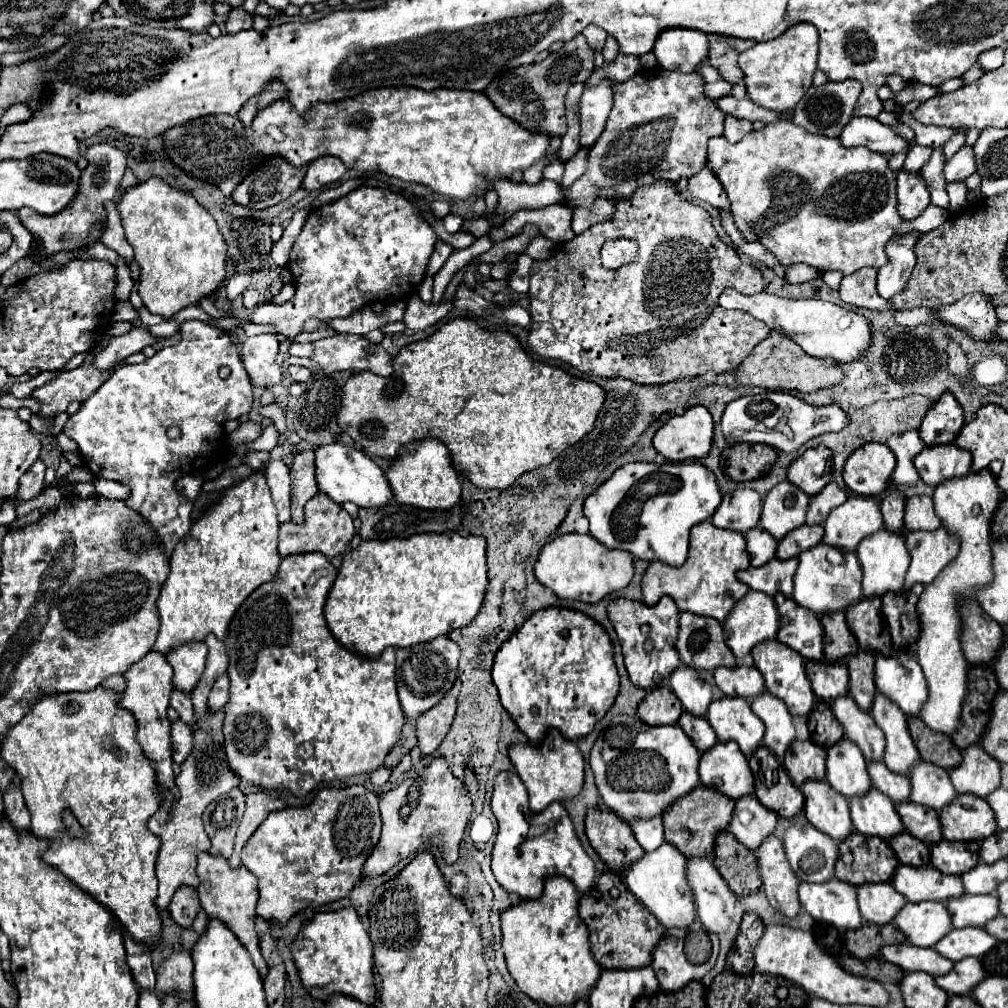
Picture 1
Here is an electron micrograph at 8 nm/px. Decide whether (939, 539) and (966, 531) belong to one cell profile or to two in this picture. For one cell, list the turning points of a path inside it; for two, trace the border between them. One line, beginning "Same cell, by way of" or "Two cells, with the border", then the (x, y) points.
Two cells, with the border (947, 566), (959, 554), (960, 540), (951, 532), (948, 532), (948, 529), (944, 528), (942, 524)

